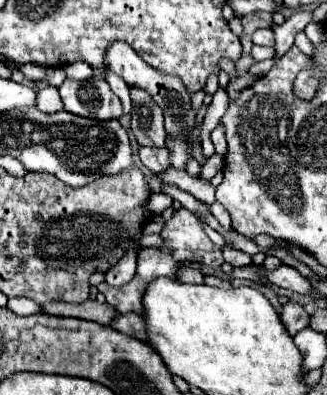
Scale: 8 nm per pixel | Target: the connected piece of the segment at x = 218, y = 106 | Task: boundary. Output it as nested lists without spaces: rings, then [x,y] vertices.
[[[219,87],[219,89],[215,91],[215,95],[213,95],[211,105],[207,107],[207,115],[205,115],[205,121],[203,121],[203,125],[201,125],[201,145],[203,145],[205,157],[211,157],[211,155],[215,153],[213,143],[211,143],[211,139],[209,139],[209,133],[217,127],[219,119],[223,117],[223,113],[225,113],[225,109],[227,109],[227,103],[229,103],[229,95],[227,95],[227,91],[225,91],[223,87]]]

